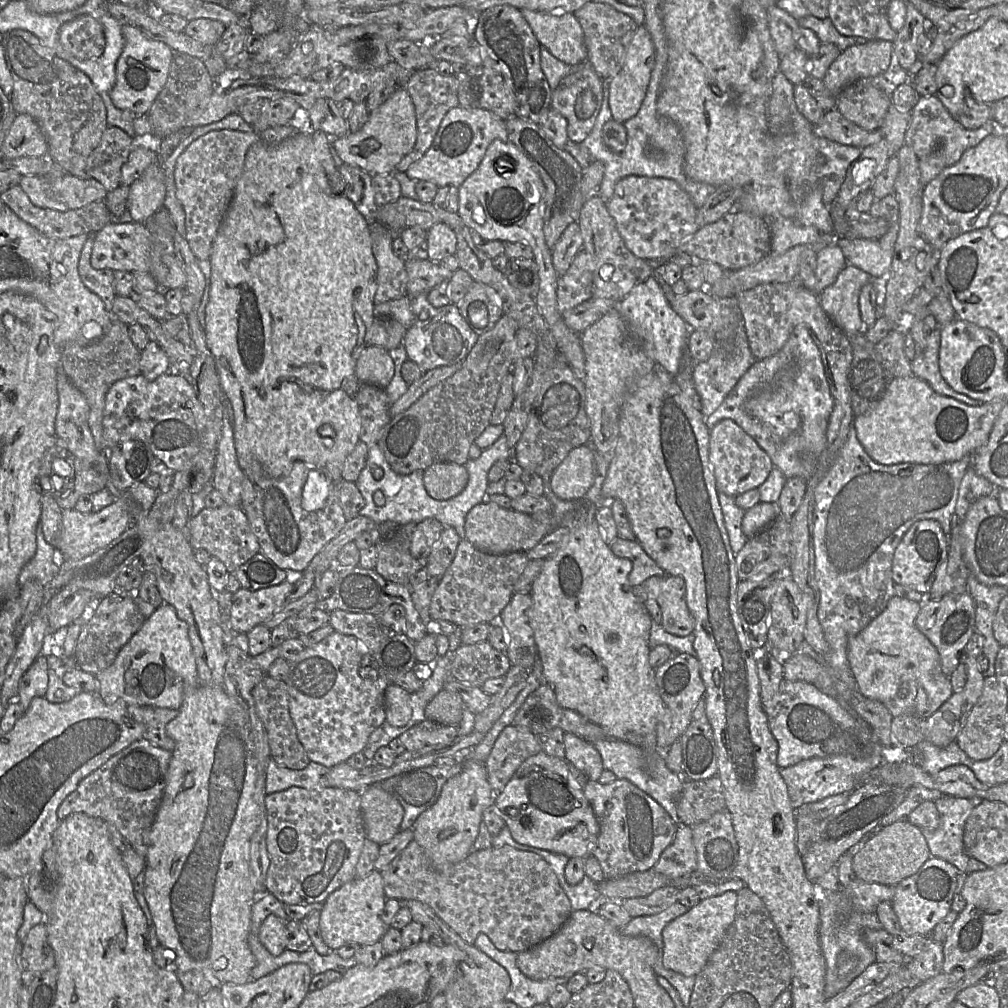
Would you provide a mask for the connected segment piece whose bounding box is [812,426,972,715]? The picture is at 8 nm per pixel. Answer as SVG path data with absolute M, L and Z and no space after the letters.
M852 426L849 433L848 433L848 438L847 438L845 444L843 445L840 452L835 457L833 463L828 468L828 470L826 471L826 473L824 474L824 476L822 477L822 479L820 480L820 482L818 483L818 485L815 488L815 491L814 491L815 501L814 501L814 513L813 513L813 528L812 528L813 550L814 550L814 557L815 557L814 579L815 579L816 585L817 585L817 587L819 589L819 592L820 592L820 603L819 603L819 606L818 606L818 619L819 619L819 622L820 622L820 624L822 626L825 639L826 639L826 641L827 641L827 643L829 645L829 650L828 650L827 654L825 654L823 657L818 657L818 658L821 661L821 663L824 665L825 669L827 670L827 672L829 673L829 675L832 678L832 688L831 688L832 690L821 690L821 691L824 692L825 694L831 696L832 698L834 698L843 708L845 708L848 711L852 712L854 715L856 715L856 714L851 709L851 696L853 696L853 694L855 694L855 691L857 691L858 686L857 686L856 680L854 678L853 672L852 672L852 670L850 668L850 664L849 664L848 657L847 657L847 650L848 650L849 640L853 636L860 633L874 618L876 618L886 608L886 605L887 605L888 601L895 595L895 592L894 592L895 582L894 582L894 580L892 578L893 555L894 555L896 547L900 543L900 541L903 538L903 536L905 535L905 533L909 530L909 528L915 522L917 522L919 520L931 519L931 520L937 521L940 524L940 526L941 526L941 528L942 528L942 530L943 530L943 532L945 533L946 536L950 536L950 531L952 529L951 520L952 520L952 516L955 514L955 508L956 508L956 502L957 502L957 499L958 499L960 484L961 484L961 481L962 481L967 469L970 466L972 466L972 455L966 455L962 459L954 461L954 462L936 464L936 465L933 465L933 464L924 465L924 464L912 464L912 463L901 463L901 464L894 464L894 465L882 465L882 464L879 464L879 463L875 462L874 460L872 460L867 455L867 453L865 452L863 446L861 445L861 443L858 440L857 433L856 433L854 427Z

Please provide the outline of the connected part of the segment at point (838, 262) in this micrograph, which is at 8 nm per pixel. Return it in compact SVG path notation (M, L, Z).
M827 244L819 248L816 251L816 282L813 292L819 295L826 287L832 285L847 264L844 253L838 245Z

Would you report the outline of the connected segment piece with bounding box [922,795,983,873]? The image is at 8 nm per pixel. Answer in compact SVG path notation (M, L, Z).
M943 795L936 803L939 825L933 830L922 830L931 856L941 858L954 865L959 872L968 873L967 855L963 844L964 826L968 816L983 799L957 798Z

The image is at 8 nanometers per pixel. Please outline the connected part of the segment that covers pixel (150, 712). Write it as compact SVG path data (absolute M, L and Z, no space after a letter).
M128 706L131 718L144 726L143 738L154 746L173 751L175 742L166 733L166 725L178 715L178 709L153 706Z

